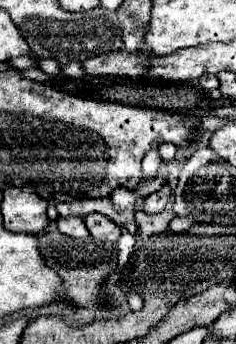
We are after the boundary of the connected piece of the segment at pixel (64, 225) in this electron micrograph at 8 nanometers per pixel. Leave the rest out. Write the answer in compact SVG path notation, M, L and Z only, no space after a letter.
M75 215L59 217L59 219L57 219L57 229L59 229L63 235L73 237L73 239L79 239L79 241L89 239L89 231L87 231L87 227L85 227L83 217L75 217Z

